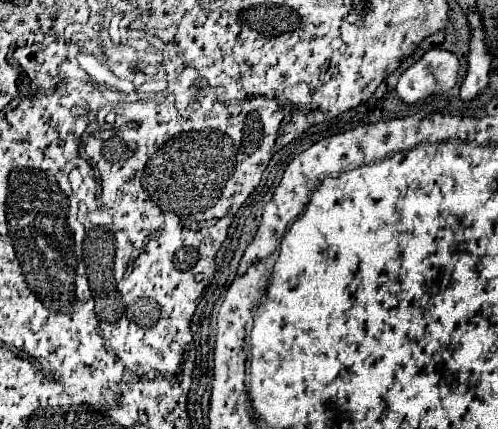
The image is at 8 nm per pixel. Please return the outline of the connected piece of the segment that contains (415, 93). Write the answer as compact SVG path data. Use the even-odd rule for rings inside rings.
M443 49L427 51L399 79L397 93L405 103L417 103L429 95L441 95L457 85L461 63L455 53Z

